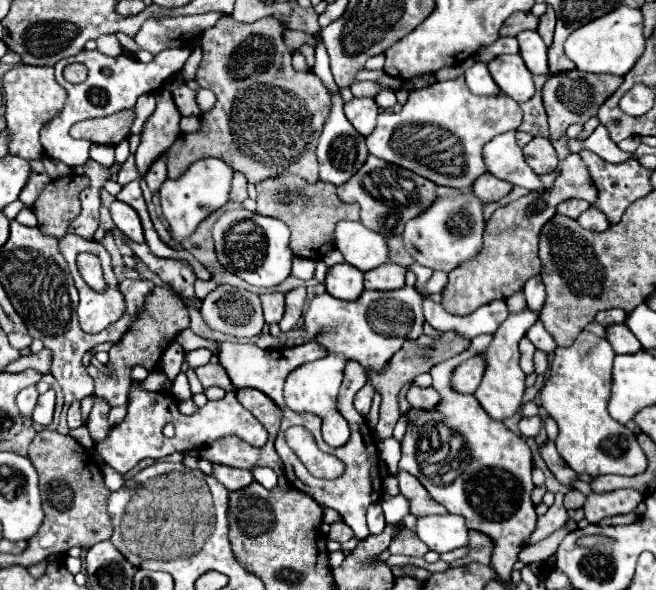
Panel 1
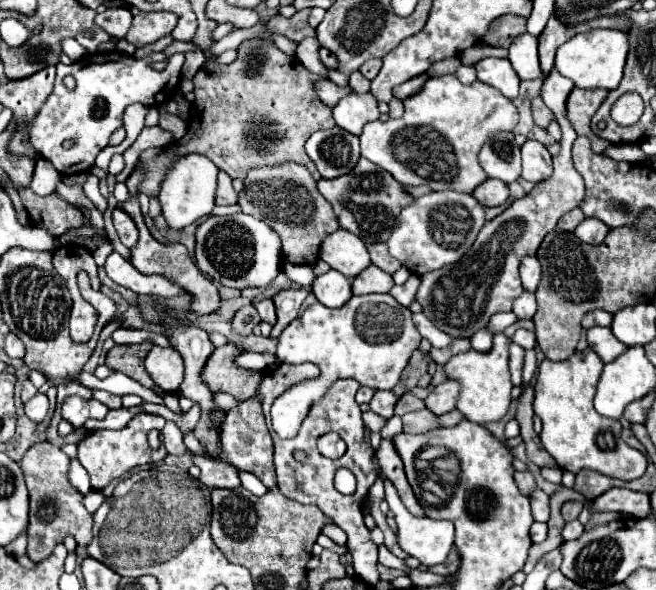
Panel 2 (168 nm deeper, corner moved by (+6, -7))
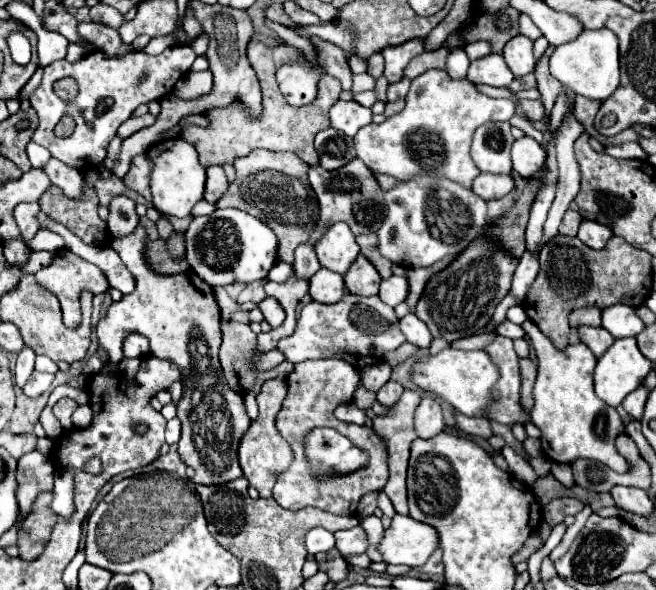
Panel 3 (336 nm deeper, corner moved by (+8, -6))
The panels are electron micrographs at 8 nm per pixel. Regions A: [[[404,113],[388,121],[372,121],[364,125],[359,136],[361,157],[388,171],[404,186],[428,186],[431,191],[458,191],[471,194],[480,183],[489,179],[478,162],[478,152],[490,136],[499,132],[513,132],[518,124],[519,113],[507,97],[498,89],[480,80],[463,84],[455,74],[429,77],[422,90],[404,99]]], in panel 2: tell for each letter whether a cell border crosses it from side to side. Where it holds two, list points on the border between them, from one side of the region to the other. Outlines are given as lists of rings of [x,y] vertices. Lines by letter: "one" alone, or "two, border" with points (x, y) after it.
A: one

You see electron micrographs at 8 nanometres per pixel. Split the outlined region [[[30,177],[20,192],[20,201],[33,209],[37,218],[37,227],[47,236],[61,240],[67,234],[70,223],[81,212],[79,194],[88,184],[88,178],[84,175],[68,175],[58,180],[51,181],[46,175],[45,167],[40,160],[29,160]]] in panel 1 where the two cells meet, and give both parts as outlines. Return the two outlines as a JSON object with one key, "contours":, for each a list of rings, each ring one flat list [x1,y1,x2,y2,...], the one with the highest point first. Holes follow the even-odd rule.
{"contours":[[[29,160,30,177,28,182,22,188,20,192,20,201,27,205,29,209,33,209,36,199,40,196,42,189,46,184,49,184,51,180,46,175,45,167,40,160]],[[68,175,46,184,33,207,39,230,47,234,47,236,61,240,67,234,70,223,80,215,81,202,79,194,81,190,86,188,88,181,88,178,84,175]]]}

